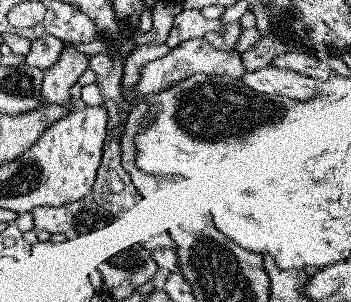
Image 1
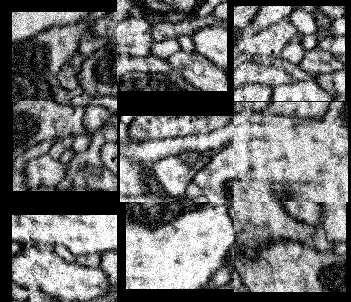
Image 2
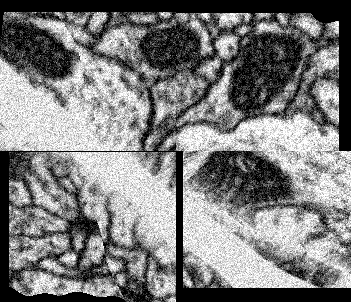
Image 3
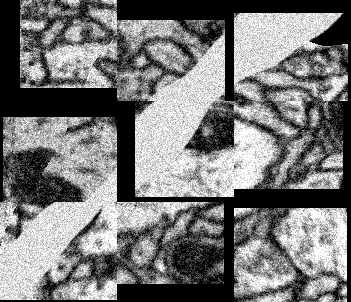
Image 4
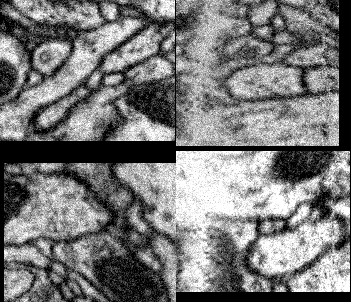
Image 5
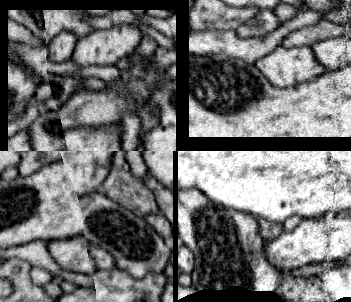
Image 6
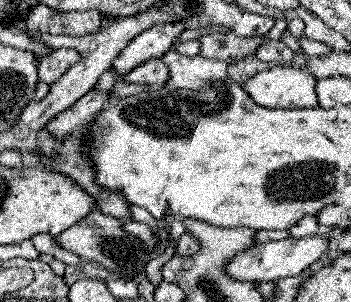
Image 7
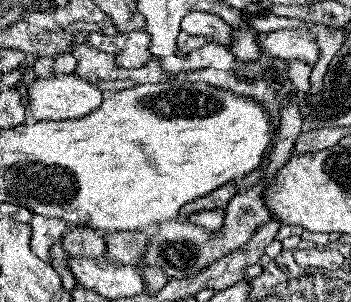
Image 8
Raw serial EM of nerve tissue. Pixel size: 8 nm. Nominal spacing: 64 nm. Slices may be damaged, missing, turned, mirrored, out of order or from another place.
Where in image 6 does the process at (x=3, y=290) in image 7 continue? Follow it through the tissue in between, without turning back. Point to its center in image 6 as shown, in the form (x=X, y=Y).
(x=1, y=289)

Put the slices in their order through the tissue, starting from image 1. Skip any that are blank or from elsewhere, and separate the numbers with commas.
1, 3, 6, 2, 5, 7, 4, 8

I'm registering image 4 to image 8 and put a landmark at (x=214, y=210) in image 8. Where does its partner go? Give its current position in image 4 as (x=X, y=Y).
(x=219, y=222)

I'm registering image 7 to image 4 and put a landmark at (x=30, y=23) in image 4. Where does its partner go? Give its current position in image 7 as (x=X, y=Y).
(x=326, y=53)

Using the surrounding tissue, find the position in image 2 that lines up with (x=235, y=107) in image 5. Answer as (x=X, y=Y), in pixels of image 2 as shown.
(x=329, y=121)

